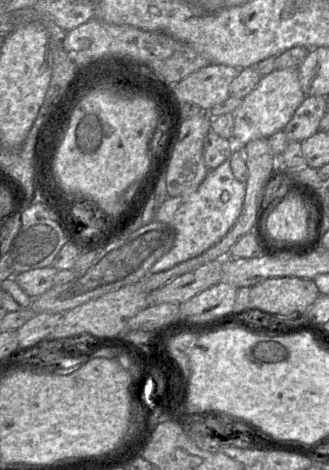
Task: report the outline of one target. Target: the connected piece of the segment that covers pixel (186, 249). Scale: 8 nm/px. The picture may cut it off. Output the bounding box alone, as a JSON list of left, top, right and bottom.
[150,157,246,273]

